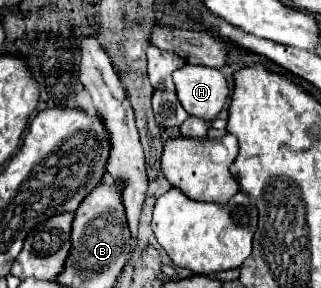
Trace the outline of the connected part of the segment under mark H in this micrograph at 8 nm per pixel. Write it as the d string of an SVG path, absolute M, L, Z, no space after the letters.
M184 64L174 72L178 100L190 116L214 120L228 100L228 82L220 70Z

